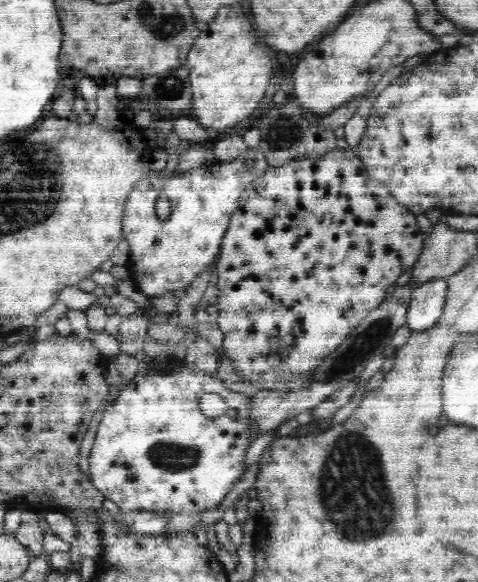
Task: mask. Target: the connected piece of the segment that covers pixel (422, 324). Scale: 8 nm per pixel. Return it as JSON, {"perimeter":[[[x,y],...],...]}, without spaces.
{"perimeter":[[[443,277],[430,279],[415,287],[410,299],[406,325],[412,331],[429,330],[435,326],[443,314],[447,290],[448,281]]]}

